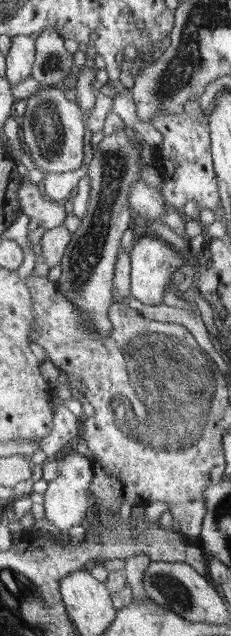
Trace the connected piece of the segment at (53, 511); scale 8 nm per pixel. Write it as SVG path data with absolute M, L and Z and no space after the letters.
M78 451L70 452L66 457L59 462L58 476L50 480L46 486L45 491L45 517L56 526L58 529L70 529L74 525L80 525L82 519L88 515L88 507L90 507L90 497L88 493L91 491L91 485L94 481L93 460L78 453Z

